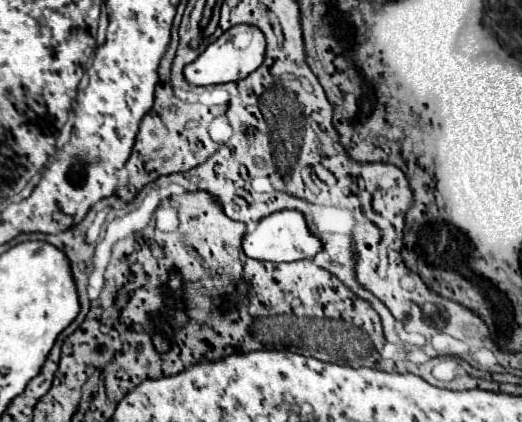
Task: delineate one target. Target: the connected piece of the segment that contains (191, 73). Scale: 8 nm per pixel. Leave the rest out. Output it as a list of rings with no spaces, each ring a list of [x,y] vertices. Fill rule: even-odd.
[[[237,25],[225,31],[215,43],[211,43],[193,63],[189,63],[183,73],[191,85],[217,85],[245,79],[265,61],[265,35],[259,27]]]

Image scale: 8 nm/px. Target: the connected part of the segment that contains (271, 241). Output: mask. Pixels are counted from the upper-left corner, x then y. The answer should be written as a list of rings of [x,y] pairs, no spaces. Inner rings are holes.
[[[285,209],[277,211],[265,219],[259,221],[259,225],[245,235],[243,239],[243,251],[247,257],[259,259],[259,261],[301,261],[301,259],[313,259],[317,251],[321,251],[321,239],[317,239],[305,221],[305,215],[297,209]]]

